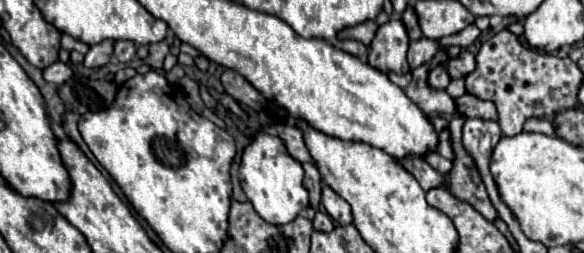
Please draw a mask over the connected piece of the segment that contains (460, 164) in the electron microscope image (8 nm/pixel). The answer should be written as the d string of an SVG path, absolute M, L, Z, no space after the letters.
M455 117L449 123L449 131L451 131L451 147L455 153L453 159L453 167L449 171L447 179L447 189L459 197L461 201L467 201L469 205L473 205L473 209L477 209L485 219L493 221L497 217L497 211L493 209L485 185L477 173L477 167L473 165L473 159L469 157L469 153L465 153L463 145L461 145L461 127L463 127L463 117Z

